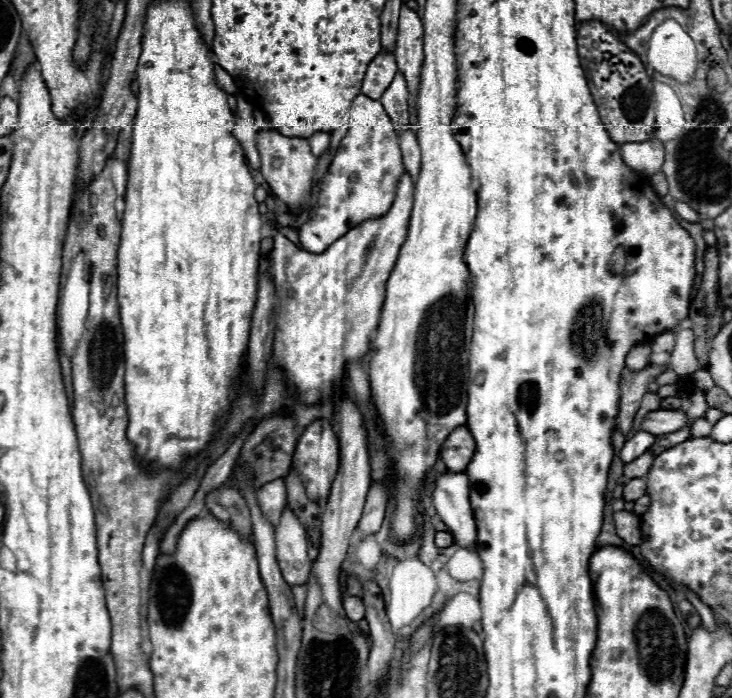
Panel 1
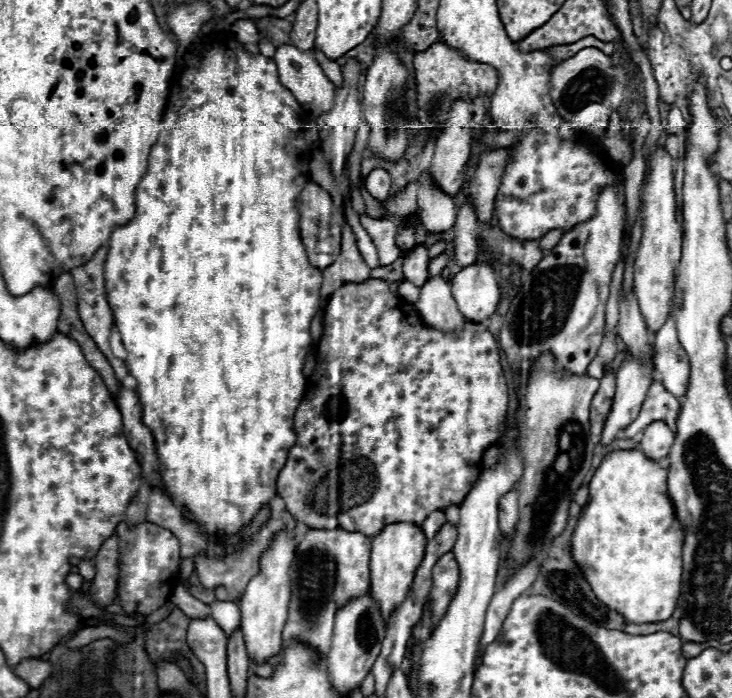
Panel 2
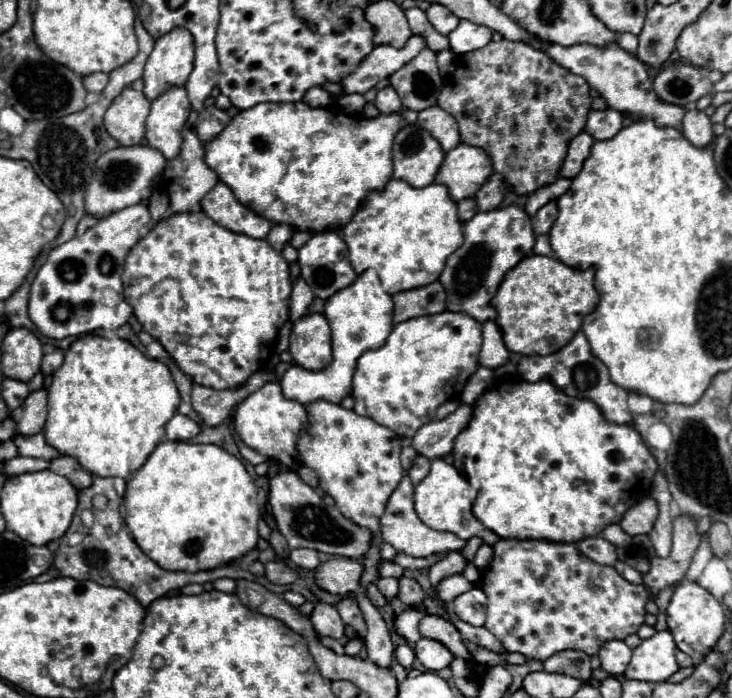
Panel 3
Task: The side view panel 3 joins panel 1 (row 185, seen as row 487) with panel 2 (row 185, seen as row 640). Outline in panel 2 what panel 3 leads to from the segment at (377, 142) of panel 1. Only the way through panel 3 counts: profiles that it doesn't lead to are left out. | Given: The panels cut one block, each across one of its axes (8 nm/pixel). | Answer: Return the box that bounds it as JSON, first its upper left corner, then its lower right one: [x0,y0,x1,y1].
[364,168,392,202]

